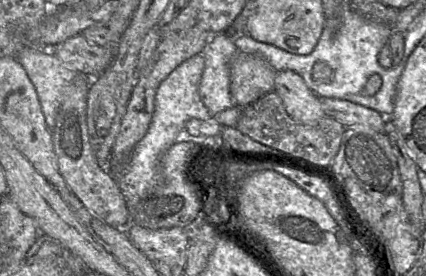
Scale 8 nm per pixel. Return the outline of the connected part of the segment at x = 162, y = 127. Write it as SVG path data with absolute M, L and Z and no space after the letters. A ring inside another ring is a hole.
M200 53L188 58L176 67L159 85L155 96L155 109L146 135L137 143L132 159L123 175L114 179L125 197L129 212L140 201L151 195L161 185L161 161L165 152L176 143L176 137L192 118L214 117L221 125L236 127L241 115L241 107L234 106L211 116L199 95L199 83L205 68L205 58Z

